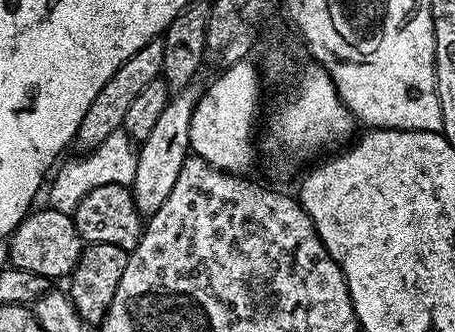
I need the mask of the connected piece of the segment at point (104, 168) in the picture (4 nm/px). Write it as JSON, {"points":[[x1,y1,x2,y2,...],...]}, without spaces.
{"points":[[120,130,112,133,93,151,80,155,81,158,75,158,61,168,59,166,54,171,47,188,50,209,64,214,72,214,80,200,83,200,83,197,94,188,103,187,105,184,132,185,138,163,137,151,133,139,126,132]]}

